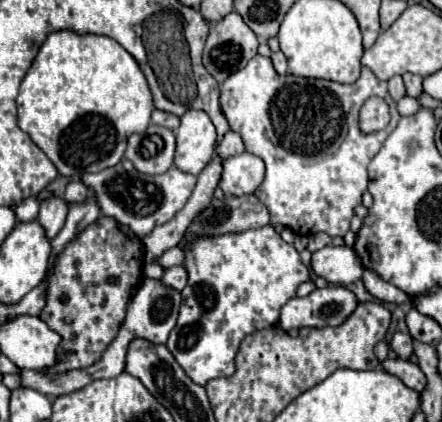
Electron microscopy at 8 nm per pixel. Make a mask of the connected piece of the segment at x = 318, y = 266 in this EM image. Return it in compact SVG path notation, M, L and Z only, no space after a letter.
M326 245L312 253L310 267L318 277L324 277L334 285L350 285L364 273L364 267L360 267L360 259L356 259L352 247Z

